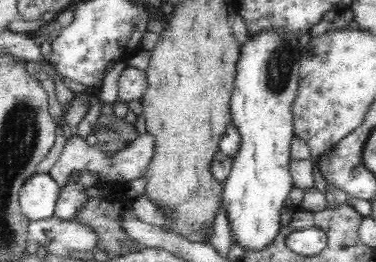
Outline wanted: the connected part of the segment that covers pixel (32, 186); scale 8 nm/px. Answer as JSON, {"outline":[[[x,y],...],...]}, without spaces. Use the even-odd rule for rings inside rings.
{"outline":[[[34,172],[19,191],[20,210],[29,221],[46,220],[54,215],[59,186],[48,173]]]}

